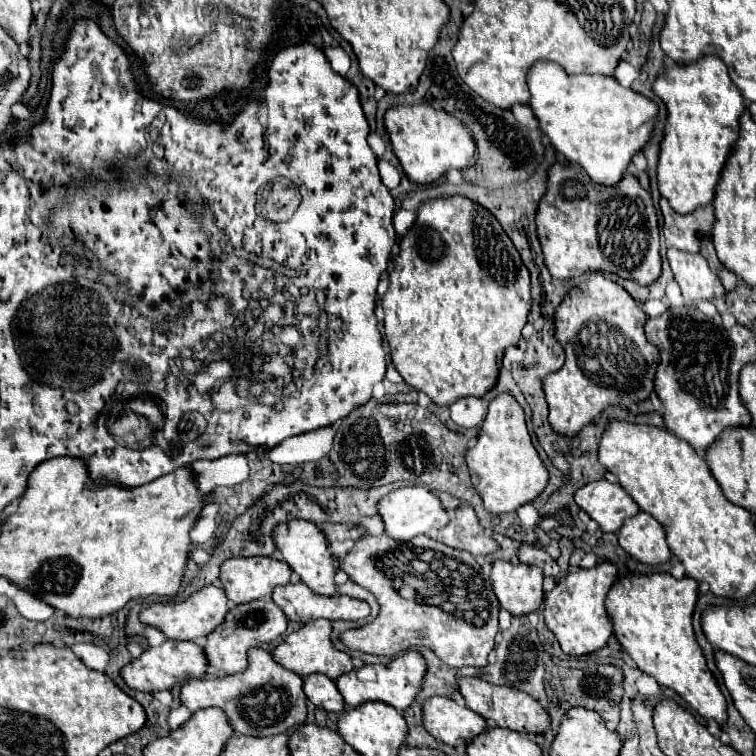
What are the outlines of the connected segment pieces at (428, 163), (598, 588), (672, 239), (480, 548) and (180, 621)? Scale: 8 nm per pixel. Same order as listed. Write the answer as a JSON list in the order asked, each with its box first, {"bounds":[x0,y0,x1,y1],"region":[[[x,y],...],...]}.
[{"bounds":[384,104,476,184],"region":[[[430,104],[394,106],[384,116],[384,126],[406,176],[416,184],[430,184],[450,168],[464,170],[476,164],[476,148],[468,126],[444,110],[434,110]]]},{"bounds":[544,562,618,656],"region":[[[610,562],[596,564],[588,570],[576,570],[556,580],[556,586],[544,596],[544,622],[554,632],[560,648],[570,656],[582,656],[606,646],[612,636],[612,624],[604,608],[608,590],[618,578],[618,570]]]},{"bounds":[660,198,714,252],"region":[[[660,198],[660,210],[664,216],[664,236],[666,236],[666,244],[668,246],[676,246],[678,250],[688,250],[688,252],[700,252],[700,232],[710,232],[712,222],[714,222],[714,212],[712,212],[712,204],[708,206],[698,206],[694,212],[690,214],[676,214],[666,198]]]},{"bounds":[436,502,498,556],"region":[[[462,502],[454,518],[438,530],[436,540],[458,550],[466,550],[474,556],[486,556],[498,550],[498,544],[486,534],[486,530],[480,526],[474,510],[470,504]]]},{"bounds":[140,586,228,644],"region":[[[204,586],[202,590],[190,594],[184,602],[178,604],[154,604],[140,612],[140,622],[146,626],[158,628],[170,640],[190,640],[202,644],[202,640],[224,620],[228,612],[228,598],[224,598],[224,590],[218,586]]]}]

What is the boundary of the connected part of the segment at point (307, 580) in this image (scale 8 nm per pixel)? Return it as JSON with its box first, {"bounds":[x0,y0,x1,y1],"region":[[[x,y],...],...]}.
{"bounds":[272,520,336,596],"region":[[[290,520],[286,524],[278,524],[272,532],[276,550],[282,552],[284,562],[292,568],[292,572],[296,572],[300,576],[300,582],[304,582],[312,592],[322,594],[322,596],[332,596],[336,594],[336,586],[334,586],[334,558],[328,552],[328,542],[326,536],[322,534],[320,528],[316,528],[312,522],[306,520]]]}

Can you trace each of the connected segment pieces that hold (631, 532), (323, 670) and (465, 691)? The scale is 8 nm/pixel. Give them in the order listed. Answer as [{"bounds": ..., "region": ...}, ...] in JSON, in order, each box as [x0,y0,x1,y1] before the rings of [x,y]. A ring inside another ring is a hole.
[{"bounds":[618,512,670,564],"region":[[[646,512],[624,520],[618,530],[618,544],[644,564],[664,564],[670,560],[670,548],[662,526]]]},{"bounds":[272,618,352,680],"region":[[[318,618],[318,620],[312,620],[308,624],[304,624],[300,630],[292,632],[282,644],[278,644],[274,650],[272,650],[272,658],[274,662],[278,662],[280,666],[300,674],[302,678],[312,674],[312,672],[318,672],[318,674],[324,674],[332,680],[340,678],[340,674],[352,670],[352,660],[346,652],[340,652],[332,646],[332,640],[330,640],[330,632],[332,632],[332,622],[324,620],[324,618]]]},{"bounds":[458,676,550,734],"region":[[[464,676],[464,678],[458,680],[458,690],[460,690],[462,698],[466,700],[466,706],[494,726],[508,728],[508,730],[522,732],[522,734],[542,734],[550,726],[550,718],[548,718],[546,710],[532,696],[528,696],[528,694],[516,690],[516,688],[494,686],[490,682],[480,680],[480,678]]]}]

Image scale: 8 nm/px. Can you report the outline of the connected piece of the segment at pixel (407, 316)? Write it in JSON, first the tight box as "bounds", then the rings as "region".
{"bounds":[382,196,532,406],"region":[[[466,196],[434,198],[434,200],[426,200],[426,202],[420,204],[412,228],[400,240],[400,252],[394,258],[394,270],[390,272],[390,286],[388,286],[386,294],[382,296],[384,326],[386,326],[384,336],[386,336],[388,344],[390,344],[392,364],[412,388],[416,388],[418,392],[428,394],[438,406],[450,406],[452,402],[456,402],[458,398],[464,398],[464,396],[476,396],[476,398],[484,396],[498,380],[498,370],[500,370],[500,360],[502,360],[504,348],[518,344],[518,340],[522,338],[522,328],[526,324],[530,306],[532,306],[532,296],[530,296],[528,268],[524,266],[524,262],[522,262],[518,250],[514,248],[512,240],[502,230],[500,222],[484,206],[472,202]]]}

